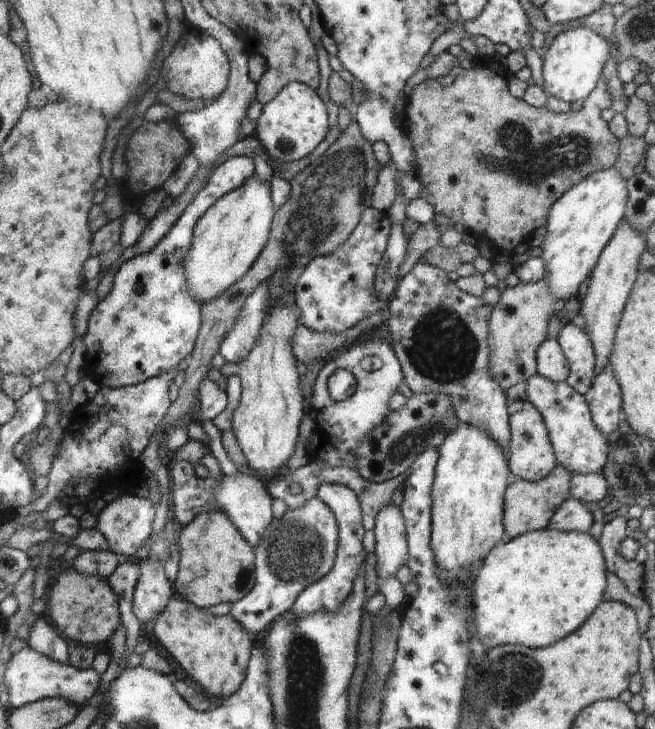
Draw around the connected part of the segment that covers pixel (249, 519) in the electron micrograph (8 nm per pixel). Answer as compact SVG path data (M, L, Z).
M237 471L234 475L222 477L221 485L215 492L219 508L237 527L244 537L249 541L251 547L255 547L266 530L266 526L273 519L272 502L273 496L264 487L264 482L250 473Z

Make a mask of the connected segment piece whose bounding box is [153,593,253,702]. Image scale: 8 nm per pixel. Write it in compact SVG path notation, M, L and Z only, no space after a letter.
M177 593L171 603L153 624L159 641L166 646L180 664L188 670L191 678L200 683L210 695L226 701L232 697L248 674L249 660L252 656L252 640L233 617L209 615L205 609Z

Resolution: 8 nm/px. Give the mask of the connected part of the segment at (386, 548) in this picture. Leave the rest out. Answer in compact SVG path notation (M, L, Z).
M390 501L382 506L375 516L373 527L375 534L375 554L377 563L375 569L380 574L382 582L388 576L398 574L402 566L406 566L406 531L404 530L403 514Z

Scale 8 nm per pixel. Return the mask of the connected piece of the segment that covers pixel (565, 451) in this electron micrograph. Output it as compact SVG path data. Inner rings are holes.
M534 374L527 381L527 396L529 406L540 411L545 420L546 430L549 430L549 437L556 451L557 463L571 473L601 473L608 461L609 444L598 432L593 418L590 418L588 404L576 392L576 388L570 387L565 381L553 382L540 374Z

